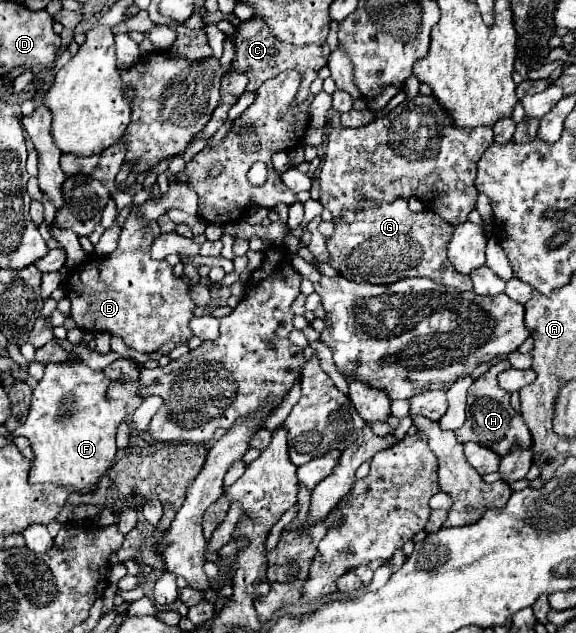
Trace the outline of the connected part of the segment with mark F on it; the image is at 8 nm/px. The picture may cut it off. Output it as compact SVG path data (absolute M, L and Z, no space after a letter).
M48 363L42 381L32 393L30 413L22 427L16 429L16 435L24 435L32 443L34 461L30 469L30 483L54 483L54 485L70 485L74 493L86 495L96 491L98 483L112 467L116 455L116 427L120 421L128 417L128 409L122 403L110 403L106 397L108 377L92 371L86 363Z

